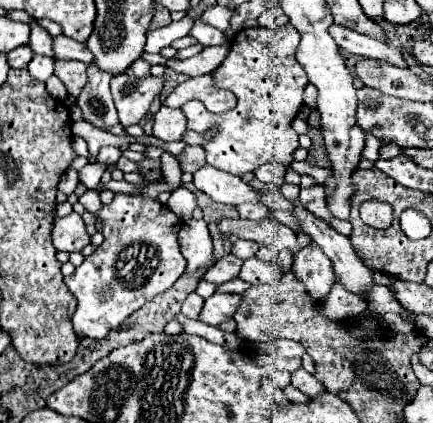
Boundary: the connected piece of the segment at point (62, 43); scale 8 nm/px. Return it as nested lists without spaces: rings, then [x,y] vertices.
[[[67,36],[53,38],[53,50],[55,50],[55,58],[79,60],[83,64],[91,64],[93,62],[91,50],[83,42],[75,42],[75,40],[67,38]]]

